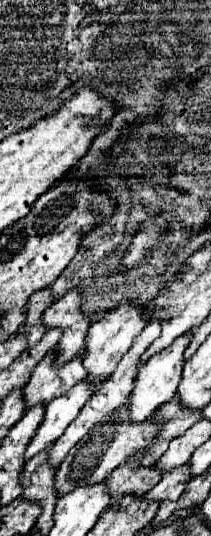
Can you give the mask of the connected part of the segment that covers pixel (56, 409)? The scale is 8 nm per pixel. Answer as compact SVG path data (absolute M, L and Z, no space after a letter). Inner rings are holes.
M76 383L68 393L64 393L64 397L56 397L56 401L50 401L46 405L46 413L40 427L36 429L34 437L30 439L24 451L24 459L30 461L40 451L48 449L64 433L64 429L78 417L80 409L90 399L90 393L96 389L98 385L92 385L92 389L88 389L88 385L84 383Z

